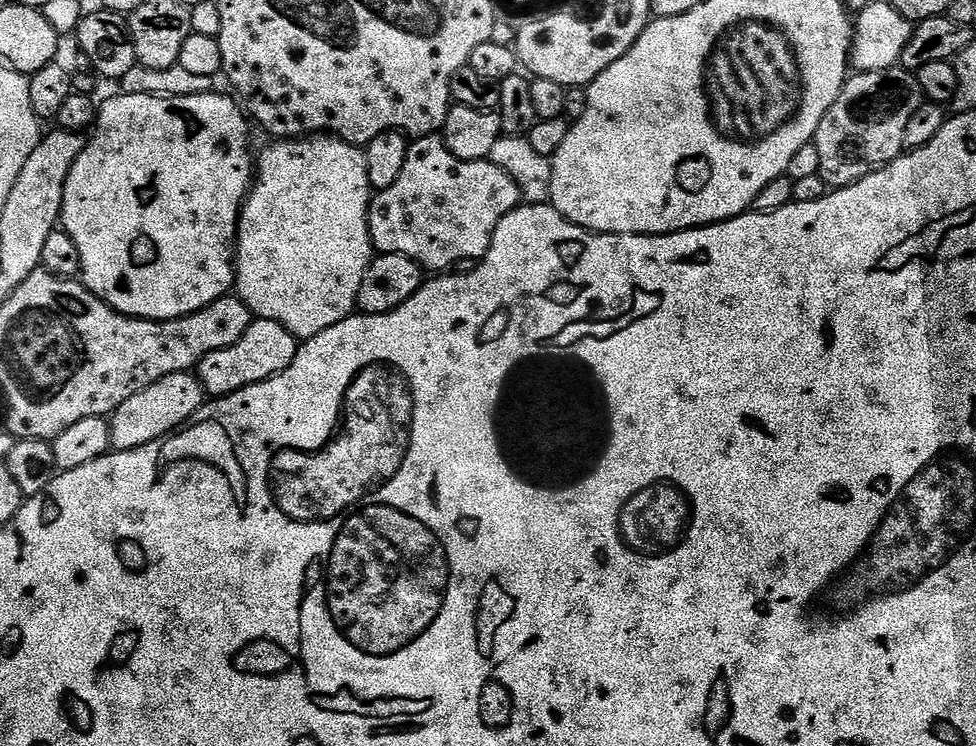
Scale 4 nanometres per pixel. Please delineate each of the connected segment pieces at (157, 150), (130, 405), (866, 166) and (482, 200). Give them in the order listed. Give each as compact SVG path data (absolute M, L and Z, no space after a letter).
M209 90L202 94L190 94L189 96L151 96L148 92L142 94L130 94L124 92L120 96L112 96L105 104L101 103L98 108L98 115L94 125L94 131L91 133L90 139L87 141L85 148L81 152L81 156L73 164L73 168L66 178L64 188L64 204L61 206L60 220L62 221L63 231L68 233L78 248L78 254L81 256L80 270L82 273L82 283L85 288L92 291L102 302L106 302L116 312L121 312L123 316L134 316L138 320L177 320L183 316L189 316L195 312L202 311L206 306L210 306L214 302L218 302L223 296L229 295L233 291L236 283L236 227L240 225L240 210L247 200L249 191L254 183L254 152L248 149L248 124L249 117L246 115L243 107L231 95L223 96L220 92Z
M192 372L166 374L166 378L146 386L146 390L138 390L138 394L126 398L122 406L112 411L108 420L112 448L118 452L138 450L164 436L171 436L173 432L183 428L205 403L204 388Z
M902 67L885 72L856 72L849 75L838 102L826 110L814 141L820 176L829 189L856 184L864 176L892 164L905 151L906 126L922 103L915 75Z
M439 135L421 136L413 139L408 145L408 153L406 154L406 166L402 166L402 174L398 174L398 179L394 182L394 186L390 186L386 190L376 192L373 195L371 204L368 205L368 233L372 239L372 247L380 254L402 254L406 258L410 258L415 264L419 264L425 270L431 270L433 273L440 274L445 270L452 270L455 264L460 264L463 260L472 260L468 262L479 262L490 250L490 242L494 238L494 230L498 230L498 222L502 222L502 218L506 218L506 214L510 214L516 208L520 207L522 197L518 186L514 182L514 178L510 178L510 174L506 174L506 170L502 170L498 166L494 166L489 159L476 161L463 161L462 158L455 157L444 144L443 139Z

